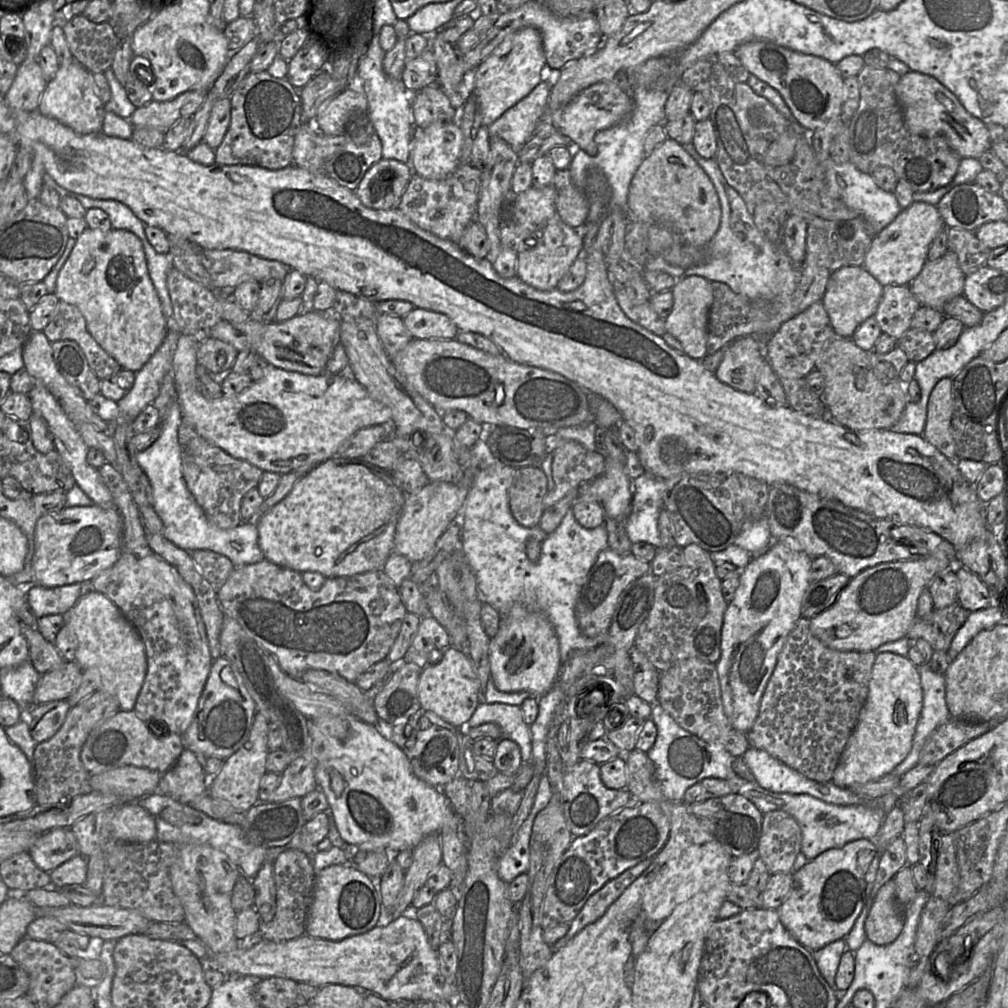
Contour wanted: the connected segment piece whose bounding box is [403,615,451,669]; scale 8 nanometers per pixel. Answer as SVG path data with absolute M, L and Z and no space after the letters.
M431 615L421 618L417 633L407 650L403 662L413 663L420 669L429 664L432 650L444 650L449 647L450 637L447 630Z

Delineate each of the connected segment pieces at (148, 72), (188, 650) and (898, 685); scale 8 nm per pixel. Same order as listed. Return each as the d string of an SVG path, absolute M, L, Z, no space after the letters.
M134 55L124 89L135 107L143 107L152 101L154 83L155 74L150 61L144 56Z
M125 549L113 566L98 573L89 582L91 589L105 595L118 607L144 643L147 672L134 711L157 736L162 737L168 733L181 736L192 722L214 660L209 649L198 600L192 587L185 582L175 567L154 553L138 559Z
M882 652L876 655L866 702L860 711L856 726L834 770L832 783L839 788L849 789L852 785L865 784L892 773L911 750L922 704L923 692L918 667L907 656L901 656L892 652Z

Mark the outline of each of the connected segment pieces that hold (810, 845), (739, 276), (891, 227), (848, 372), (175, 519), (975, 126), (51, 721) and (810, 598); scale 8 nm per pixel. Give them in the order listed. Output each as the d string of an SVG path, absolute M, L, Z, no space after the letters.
M745 781L742 792L747 800L752 802L757 809L764 815L768 812L781 810L790 814L799 824L802 833L801 853L811 861L819 854L832 848L841 848L848 842L868 839L873 841L877 836L886 814L877 807L865 805L848 805L840 806L826 803L808 794L789 794L789 793L774 793L762 788L757 782Z
M693 143L683 145L711 179L721 205L721 222L708 246L708 260L687 268L676 282L688 276L701 276L710 282L723 282L733 292L749 299L767 299L784 304L795 292L800 280L801 266L796 266L782 244L769 241L756 227L753 215L739 193L722 174L716 158L706 159L698 154Z
M913 202L873 238L863 268L884 287L908 286L921 272L927 261L930 245L944 226L937 206L926 202Z
M834 337L816 369L825 378L822 400L826 414L836 423L854 430L891 429L901 418L908 402L905 384L881 382L874 373L870 351L862 350L851 338Z
M173 373L165 375L159 395L153 402L160 412L160 437L146 450L136 455L136 461L146 474L153 494L153 508L163 523L163 536L177 547L192 552L211 550L230 559L235 567L255 564L265 559L259 546L256 523L242 522L235 528L222 529L210 522L187 488L182 473L181 450L178 430L182 412L175 389Z
M910 70L901 75L895 93L910 133L924 137L942 137L961 158L978 159L990 150L992 141L987 125L968 113L957 97L934 77Z
M67 700L51 701L32 707L32 720L28 727L37 744L55 735L71 707Z
M837 573L826 579L812 581L802 601L801 616L811 619L829 608L850 579L845 574Z

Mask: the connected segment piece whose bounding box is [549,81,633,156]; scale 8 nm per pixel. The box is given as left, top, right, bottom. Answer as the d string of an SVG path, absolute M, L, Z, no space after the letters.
M603 81L584 89L565 107L550 115L549 121L581 149L594 156L598 152L594 140L596 134L623 121L632 109L633 100L630 92L613 82Z

